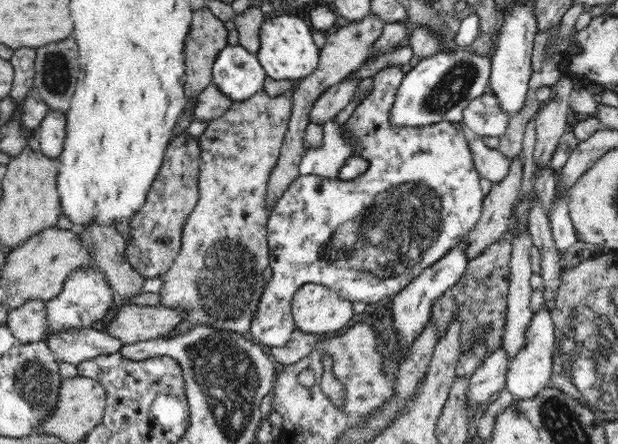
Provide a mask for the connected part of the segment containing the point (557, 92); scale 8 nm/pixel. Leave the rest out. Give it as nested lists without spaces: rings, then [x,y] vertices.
[[[563,75],[556,84],[551,86],[552,95],[546,106],[539,110],[536,117],[536,146],[533,160],[537,164],[548,164],[550,156],[558,146],[560,137],[566,133],[566,122],[570,110],[570,94],[572,81]]]

